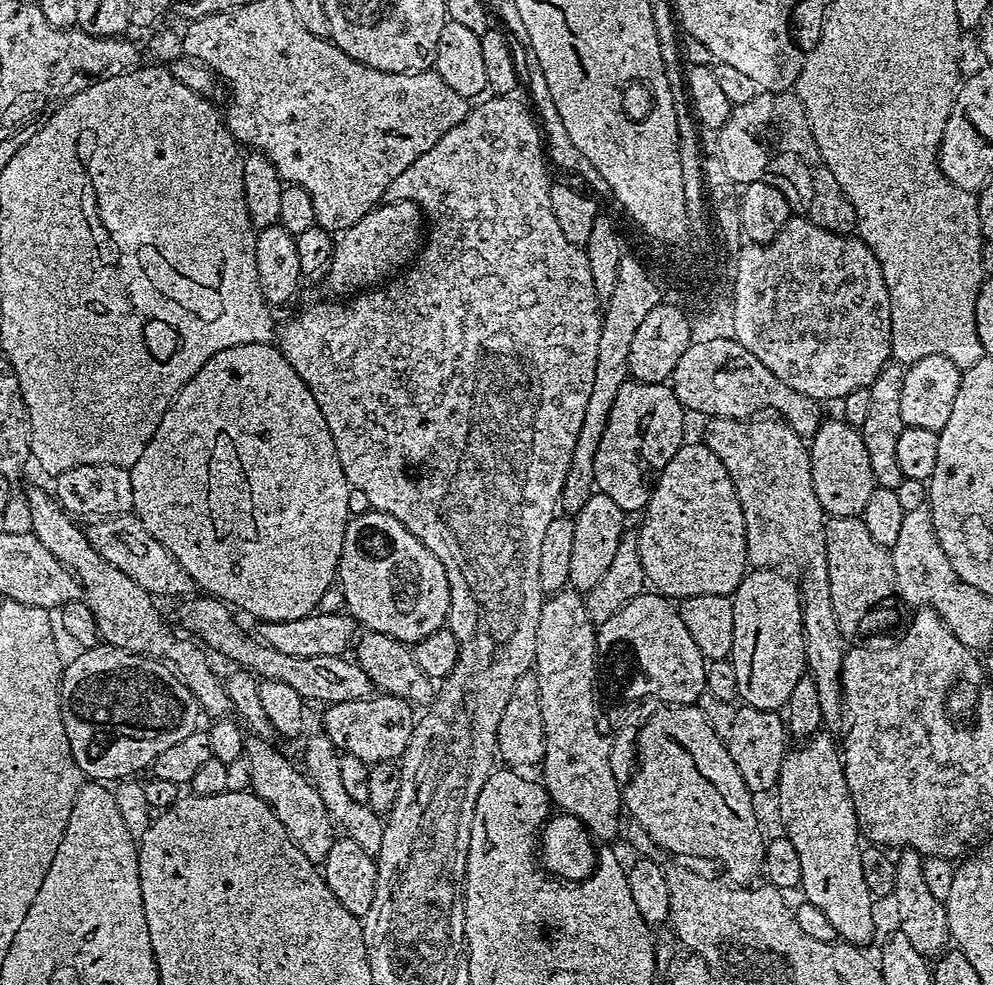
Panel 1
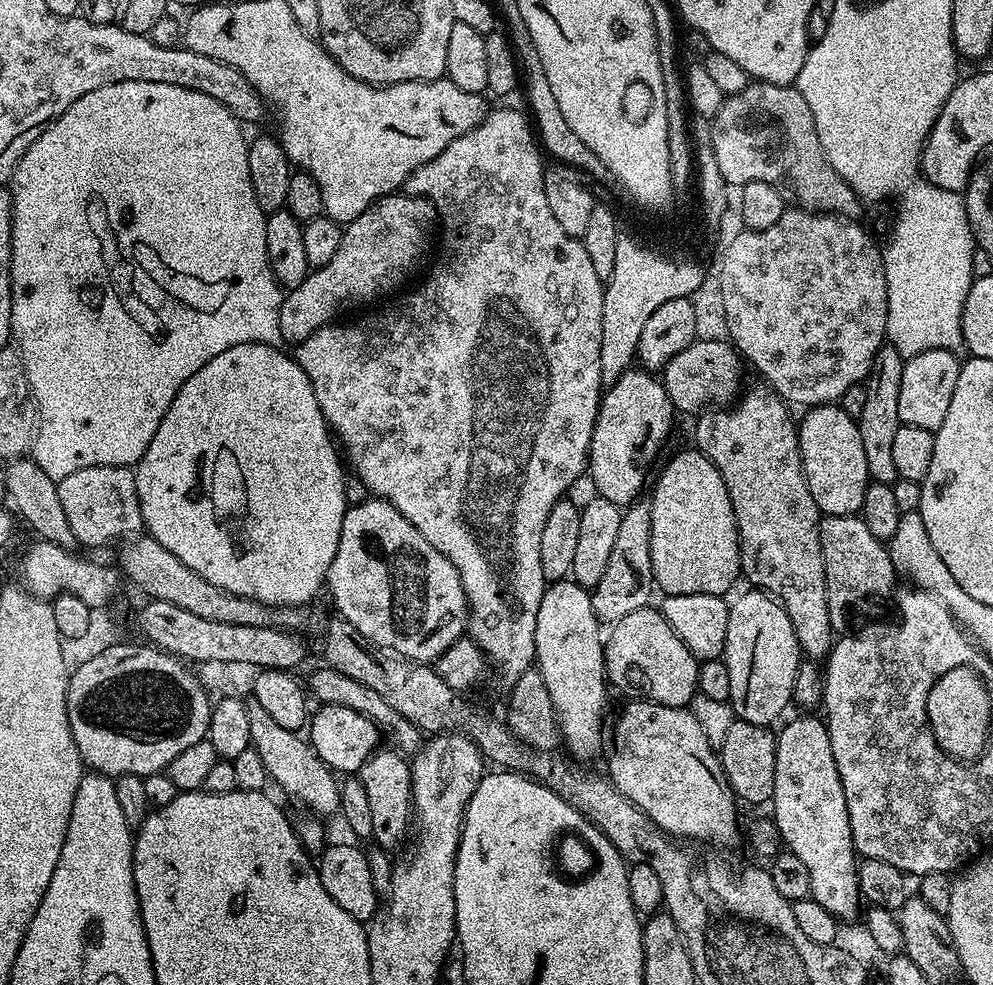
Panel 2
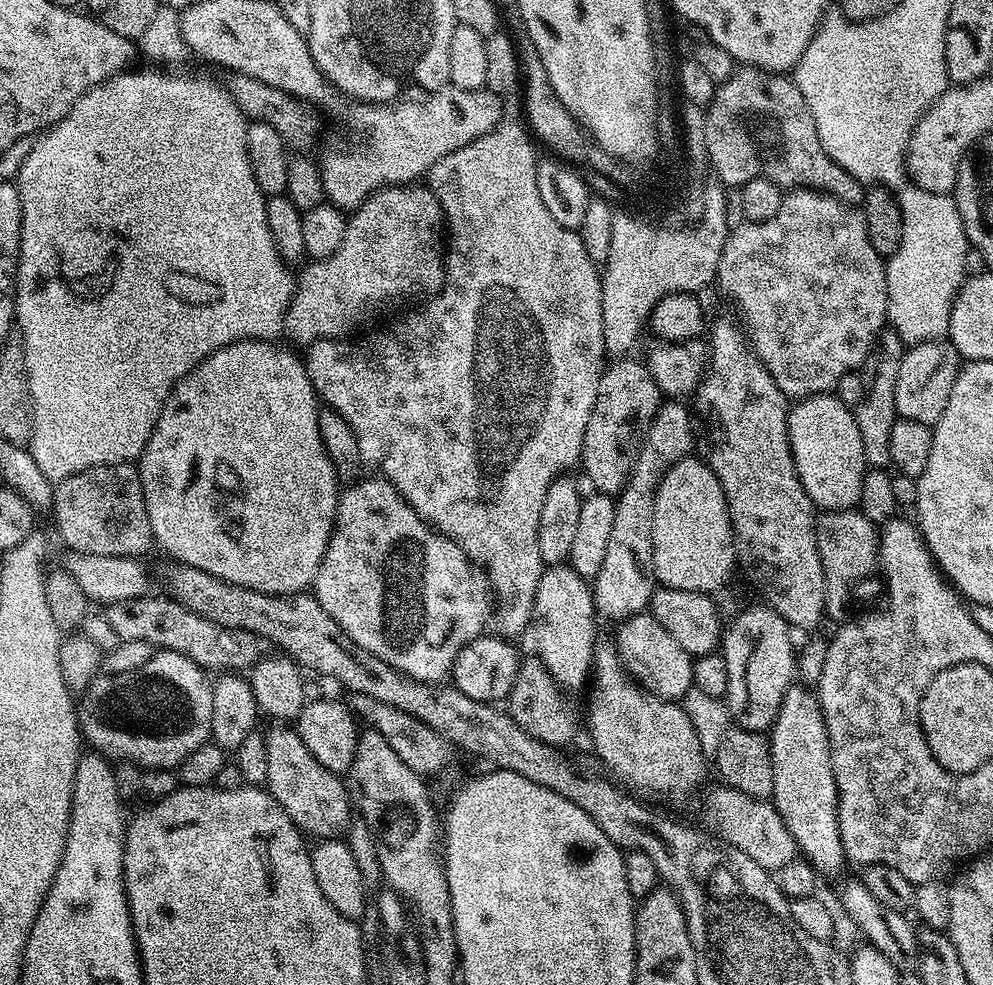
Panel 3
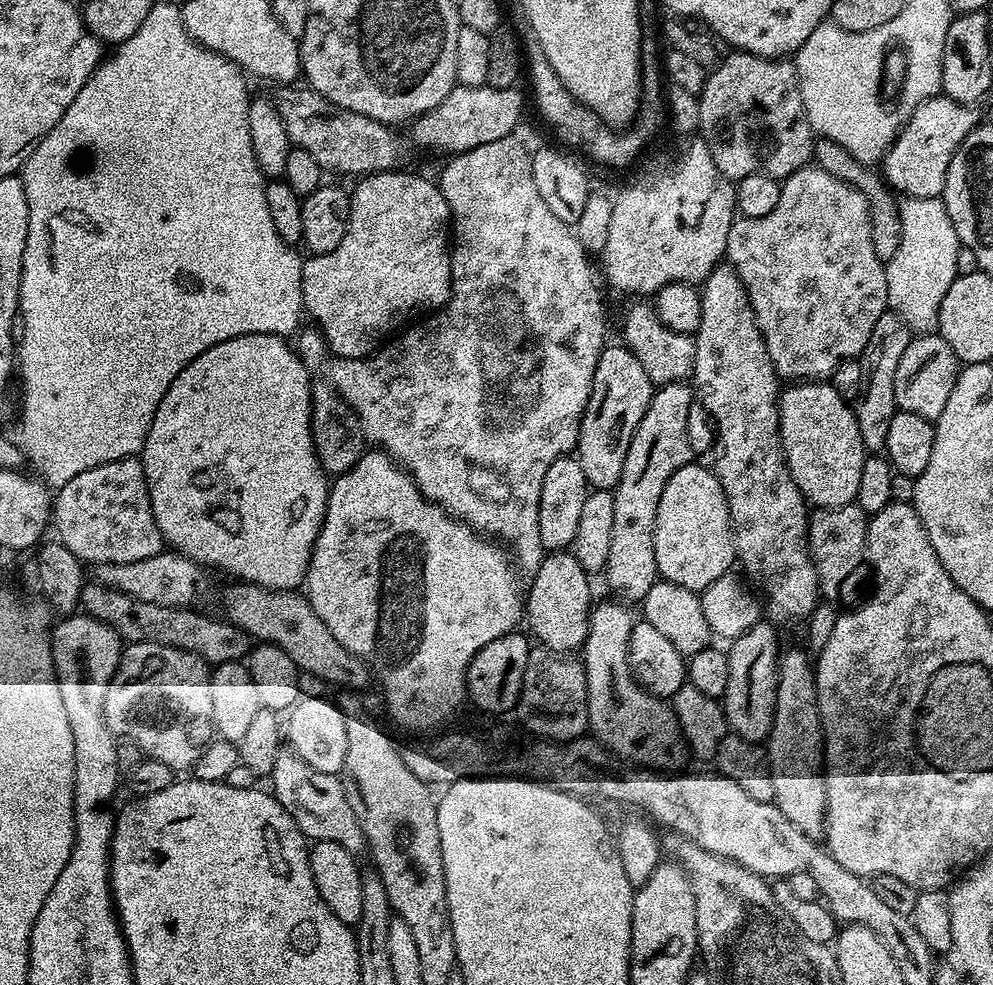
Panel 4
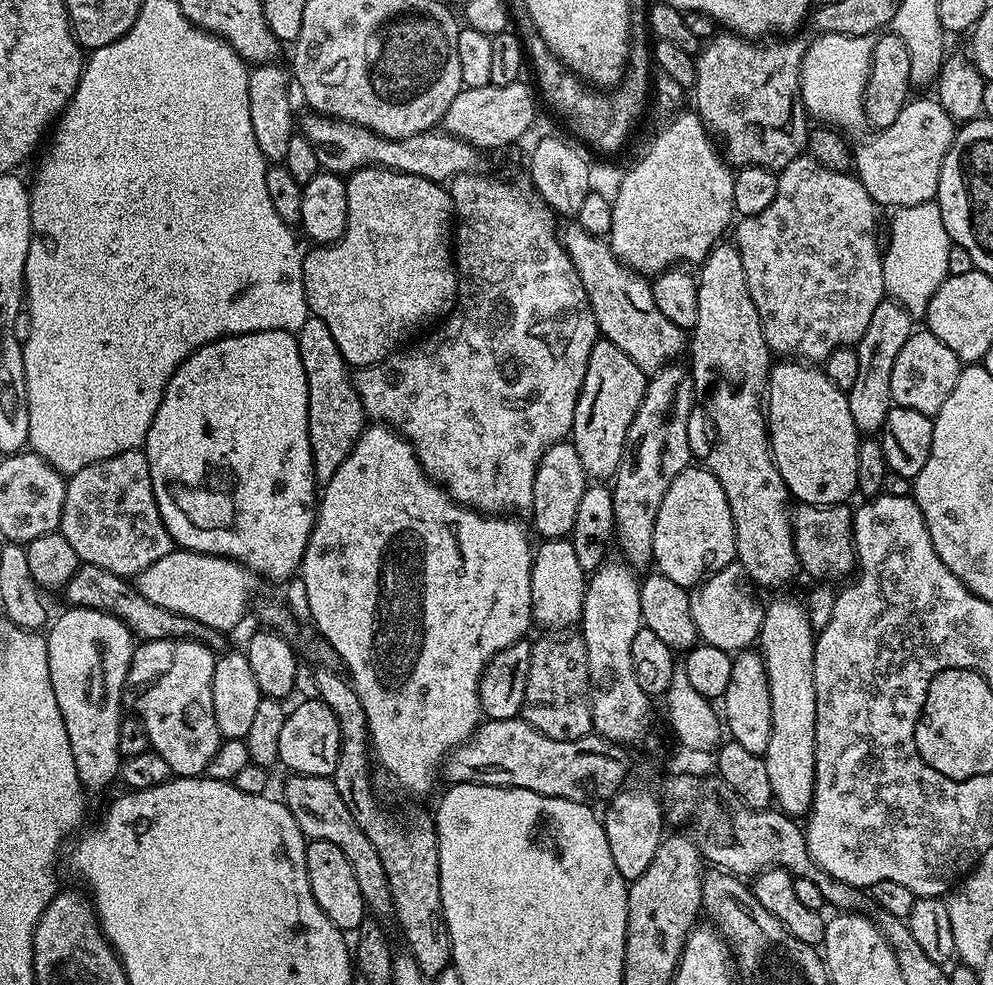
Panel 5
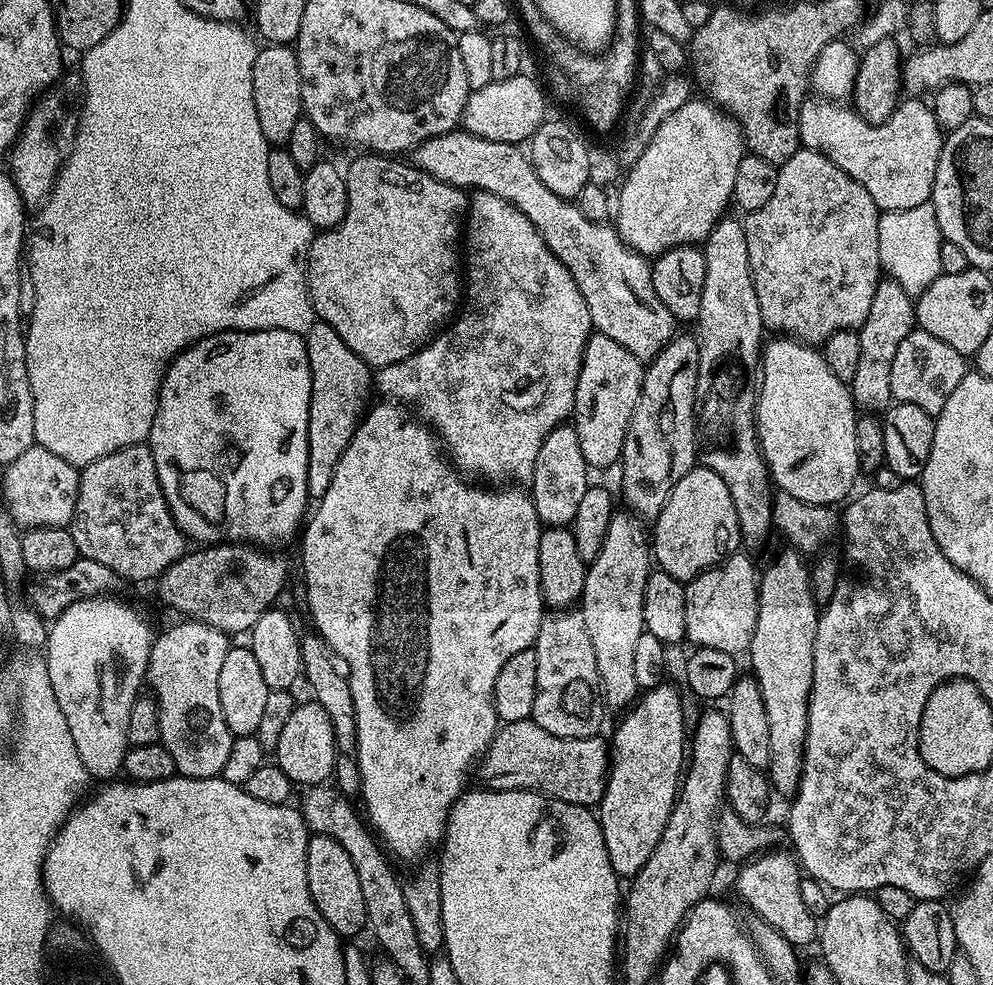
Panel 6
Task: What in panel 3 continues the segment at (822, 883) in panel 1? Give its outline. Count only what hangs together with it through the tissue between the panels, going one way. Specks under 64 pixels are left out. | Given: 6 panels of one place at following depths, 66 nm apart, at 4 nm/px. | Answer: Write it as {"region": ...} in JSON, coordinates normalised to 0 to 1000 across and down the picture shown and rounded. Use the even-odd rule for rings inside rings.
{"region":[[[799,696],[788,709],[785,723],[775,740],[779,802],[776,815],[792,835],[805,868],[827,890],[842,889],[852,878],[848,851],[844,843],[844,802],[836,770],[836,753],[823,704],[814,696]]]}

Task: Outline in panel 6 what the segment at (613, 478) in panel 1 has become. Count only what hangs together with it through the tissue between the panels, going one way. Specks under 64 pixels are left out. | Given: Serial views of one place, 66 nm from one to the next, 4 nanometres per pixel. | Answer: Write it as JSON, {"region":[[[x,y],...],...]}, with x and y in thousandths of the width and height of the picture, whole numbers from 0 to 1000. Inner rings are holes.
{"region":[[[597,336],[593,341],[580,393],[578,434],[582,441],[582,453],[586,453],[588,468],[597,476],[612,475],[625,466],[628,446],[634,432],[634,424],[647,396],[650,371],[634,359],[630,351],[622,351],[618,343]]]}

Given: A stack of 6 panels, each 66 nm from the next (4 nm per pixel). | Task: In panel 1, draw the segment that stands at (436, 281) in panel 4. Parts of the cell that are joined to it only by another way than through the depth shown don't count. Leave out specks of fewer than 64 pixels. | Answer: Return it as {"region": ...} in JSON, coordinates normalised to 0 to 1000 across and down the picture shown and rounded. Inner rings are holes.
{"region":[[[392,203],[375,211],[356,229],[341,237],[334,253],[334,265],[328,277],[331,297],[349,303],[360,294],[374,294],[403,279],[419,263],[428,235],[427,216],[417,205]]]}

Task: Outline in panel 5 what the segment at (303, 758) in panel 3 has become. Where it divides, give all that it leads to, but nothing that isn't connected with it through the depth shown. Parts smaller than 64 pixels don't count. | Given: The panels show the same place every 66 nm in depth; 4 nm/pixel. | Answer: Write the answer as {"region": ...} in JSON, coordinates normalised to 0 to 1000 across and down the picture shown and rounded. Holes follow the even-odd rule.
{"region":[[[294,786],[286,796],[284,811],[286,817],[296,826],[296,835],[304,842],[310,853],[336,855],[344,867],[348,867],[348,875],[352,875],[352,883],[356,883],[356,891],[361,894],[361,904],[365,904],[368,923],[376,931],[394,931],[395,909],[389,895],[389,883],[385,883],[385,871],[381,871],[381,863],[373,856],[373,851],[365,847],[365,839],[356,835],[356,826],[352,826],[352,818],[344,814],[344,806],[340,806],[337,791],[328,788],[304,788]]]}

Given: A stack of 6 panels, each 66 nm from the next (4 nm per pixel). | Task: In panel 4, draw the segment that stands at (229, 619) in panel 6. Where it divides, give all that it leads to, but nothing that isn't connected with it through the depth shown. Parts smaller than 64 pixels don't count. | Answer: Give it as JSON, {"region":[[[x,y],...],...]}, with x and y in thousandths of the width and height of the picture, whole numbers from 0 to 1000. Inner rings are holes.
{"region":[[[176,558],[160,560],[155,566],[130,573],[103,573],[96,578],[96,588],[123,603],[131,603],[143,611],[156,611],[159,615],[188,617],[196,614],[205,597],[206,578]]]}

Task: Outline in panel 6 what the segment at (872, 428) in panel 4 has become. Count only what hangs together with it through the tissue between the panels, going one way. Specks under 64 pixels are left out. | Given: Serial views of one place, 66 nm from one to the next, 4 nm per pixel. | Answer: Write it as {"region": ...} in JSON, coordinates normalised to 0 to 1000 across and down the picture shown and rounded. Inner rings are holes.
{"region":[[[896,282],[887,283],[882,289],[880,307],[876,307],[876,317],[872,319],[864,336],[868,355],[864,366],[864,376],[856,387],[856,397],[863,415],[873,416],[878,420],[886,420],[899,409],[896,396],[896,372],[900,372],[900,359],[904,359],[904,351],[908,351],[908,343],[923,332],[922,311],[919,302],[915,301],[904,286]]]}

